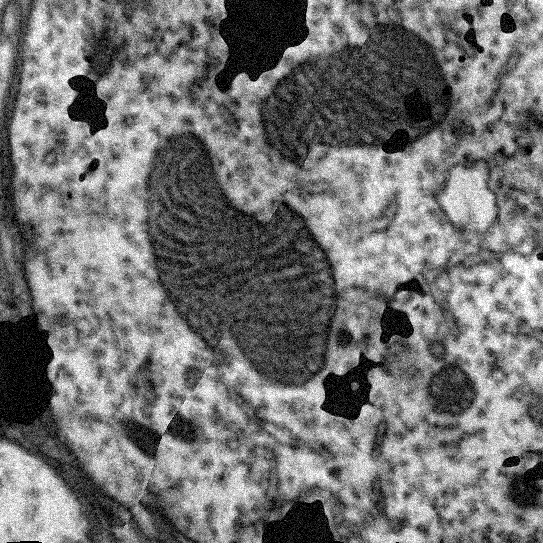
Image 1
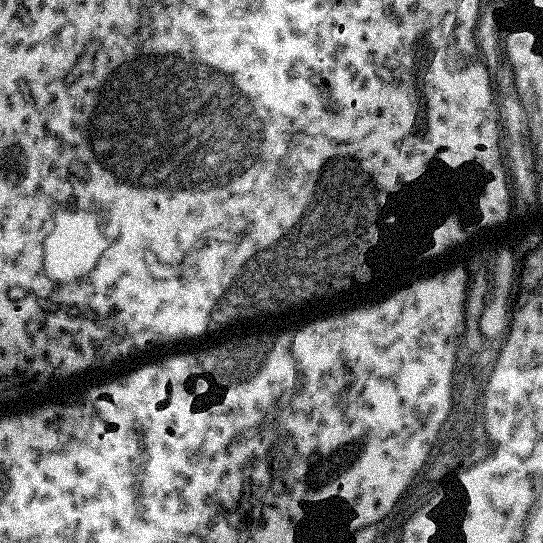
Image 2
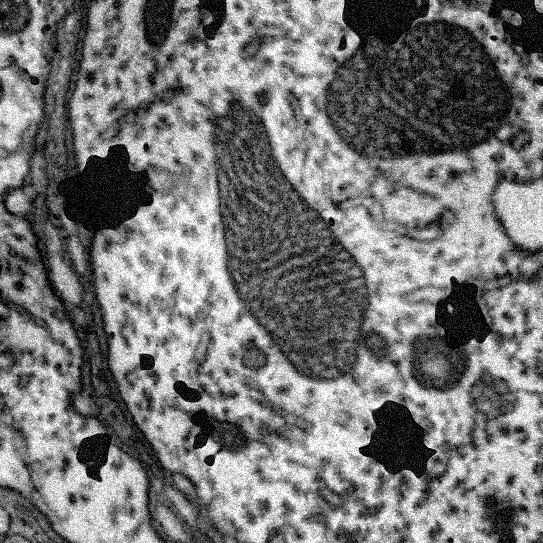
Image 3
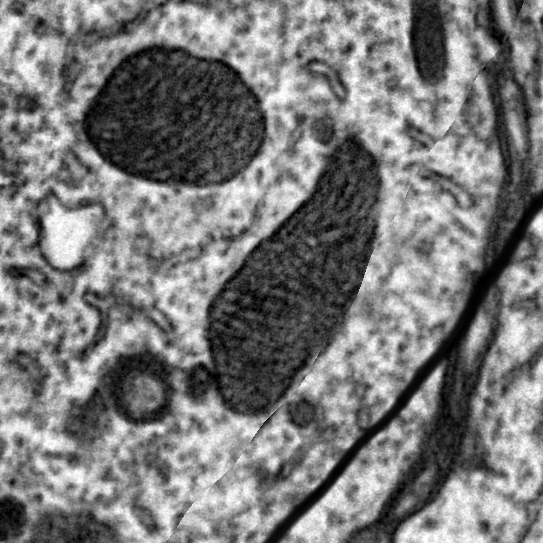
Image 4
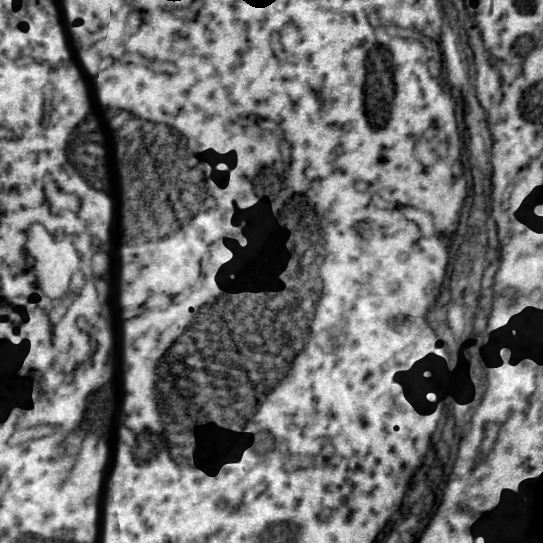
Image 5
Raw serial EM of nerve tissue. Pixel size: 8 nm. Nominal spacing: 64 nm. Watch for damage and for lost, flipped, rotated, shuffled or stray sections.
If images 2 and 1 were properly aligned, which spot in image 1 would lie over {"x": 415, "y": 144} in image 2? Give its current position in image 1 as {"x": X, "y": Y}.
{"x": 102, "y": 86}

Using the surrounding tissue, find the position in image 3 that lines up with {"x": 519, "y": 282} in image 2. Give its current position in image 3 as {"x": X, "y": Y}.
{"x": 33, "y": 245}

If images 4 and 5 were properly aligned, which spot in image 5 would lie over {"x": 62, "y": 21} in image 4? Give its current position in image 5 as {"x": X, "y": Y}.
{"x": 44, "y": 49}

